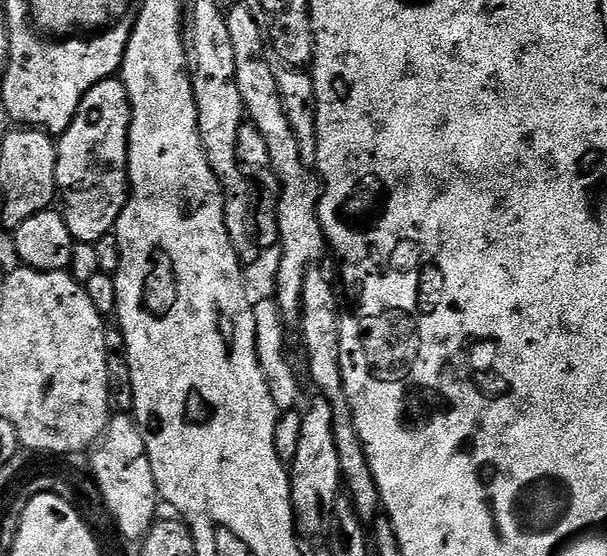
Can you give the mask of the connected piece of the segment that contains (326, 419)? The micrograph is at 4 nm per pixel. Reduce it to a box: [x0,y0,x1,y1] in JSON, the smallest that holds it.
[290,398,342,535]

